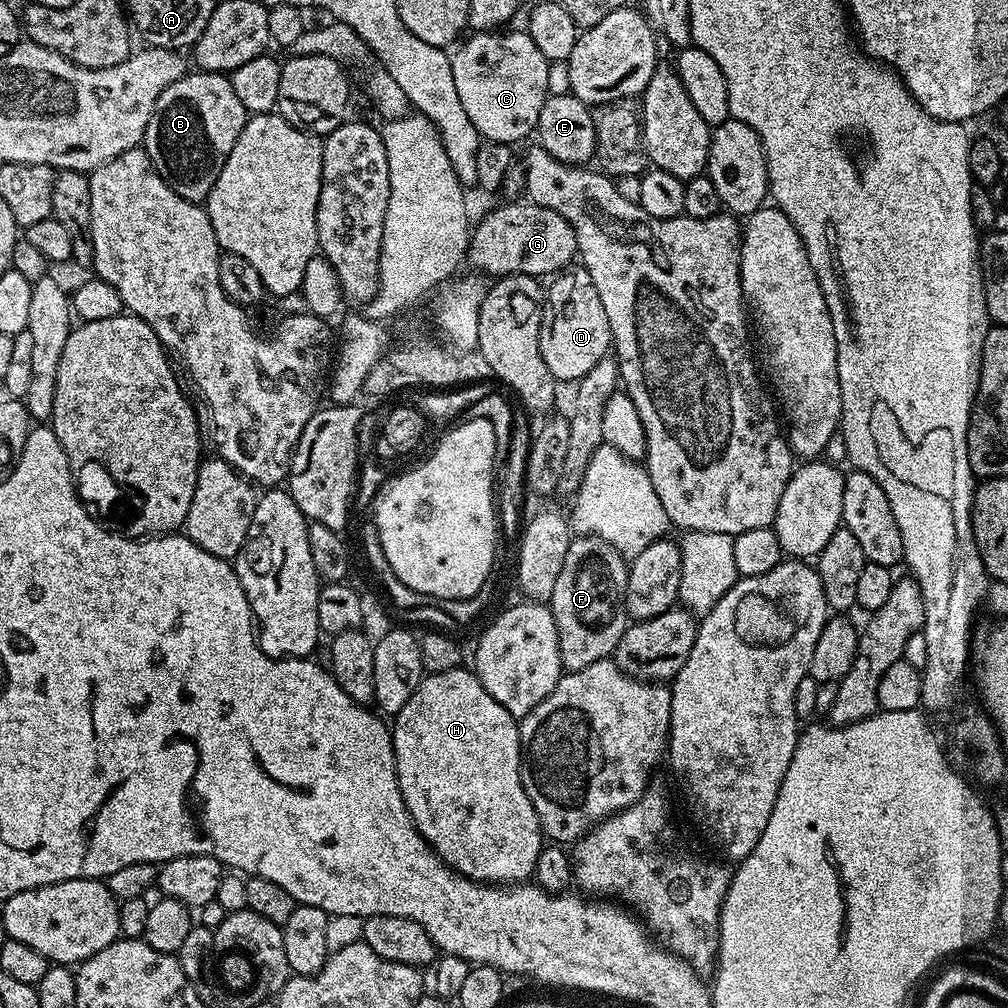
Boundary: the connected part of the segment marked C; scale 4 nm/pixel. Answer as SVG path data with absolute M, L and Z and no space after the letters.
M497 30L469 35L453 51L451 69L459 101L462 103L462 108L466 110L466 114L469 115L470 122L478 130L481 139L512 146L535 133L538 118L541 117L542 106L549 96L547 75L550 62L542 54L542 50L535 45L527 31L508 31L512 30Z

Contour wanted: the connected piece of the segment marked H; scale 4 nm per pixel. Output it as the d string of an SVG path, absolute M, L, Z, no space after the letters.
M459 666L446 670L444 673L425 675L420 685L410 694L410 702L402 706L402 710L395 713L391 721L390 731L392 745L394 746L394 758L396 759L396 773L398 774L398 786L402 790L402 798L406 802L406 810L414 822L414 826L420 831L420 836L436 851L442 863L458 876L465 876L468 880L478 880L482 884L499 884L501 886L515 886L527 881L535 873L538 854L542 847L542 833L540 823L536 817L534 806L522 786L520 777L520 725L517 717L511 716L499 702L482 686L482 682L476 677L471 667Z

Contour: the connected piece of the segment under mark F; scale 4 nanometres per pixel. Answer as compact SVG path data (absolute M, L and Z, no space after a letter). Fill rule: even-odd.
M577 535L569 539L566 562L562 562L550 601L558 630L560 662L567 671L582 670L590 662L607 660L615 653L630 623L624 608L628 566L629 561L602 538Z

